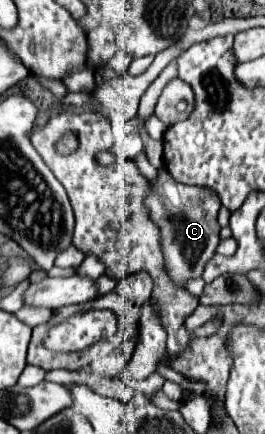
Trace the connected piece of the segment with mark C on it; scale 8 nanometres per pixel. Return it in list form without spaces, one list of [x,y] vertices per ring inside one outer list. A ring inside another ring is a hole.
[[[166,170],[158,172],[158,180],[152,182],[152,190],[146,198],[146,206],[154,216],[154,222],[162,228],[164,248],[166,248],[166,268],[170,278],[182,286],[188,278],[200,278],[206,260],[216,254],[220,244],[220,224],[218,224],[218,196],[200,186],[184,186],[176,182]]]

